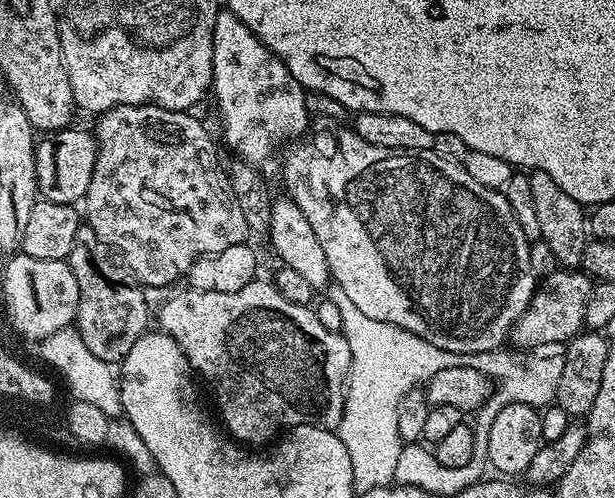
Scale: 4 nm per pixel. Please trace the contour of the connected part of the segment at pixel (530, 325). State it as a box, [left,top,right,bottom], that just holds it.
[510,270,592,350]

